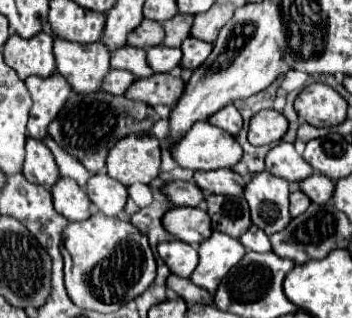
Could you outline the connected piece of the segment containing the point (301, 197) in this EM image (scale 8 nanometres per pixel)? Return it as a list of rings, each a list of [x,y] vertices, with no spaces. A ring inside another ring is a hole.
[[[299,189],[291,193],[289,201],[291,201],[291,209],[289,209],[289,211],[291,211],[291,217],[301,215],[301,213],[309,207],[309,203],[311,203],[311,201],[309,201],[309,197],[307,197],[303,191],[299,191]]]

